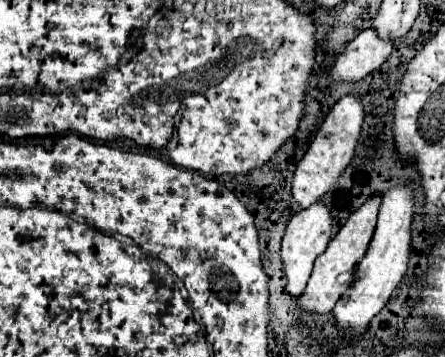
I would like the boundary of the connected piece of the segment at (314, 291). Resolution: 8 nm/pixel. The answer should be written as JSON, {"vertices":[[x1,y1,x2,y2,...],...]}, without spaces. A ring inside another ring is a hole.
{"vertices":[[372,195,360,209,352,211,348,221,340,227,336,237,328,243,328,249,316,259,310,281,308,281,304,293,302,293,300,301,298,301,300,309,314,311,314,313,328,313,328,311,334,309,340,295,346,291,346,287,350,287,354,269,356,269,356,265,360,263,360,259,364,257,364,253,368,249,368,243,370,243,372,233,376,229,378,207,380,207,380,195]]}

